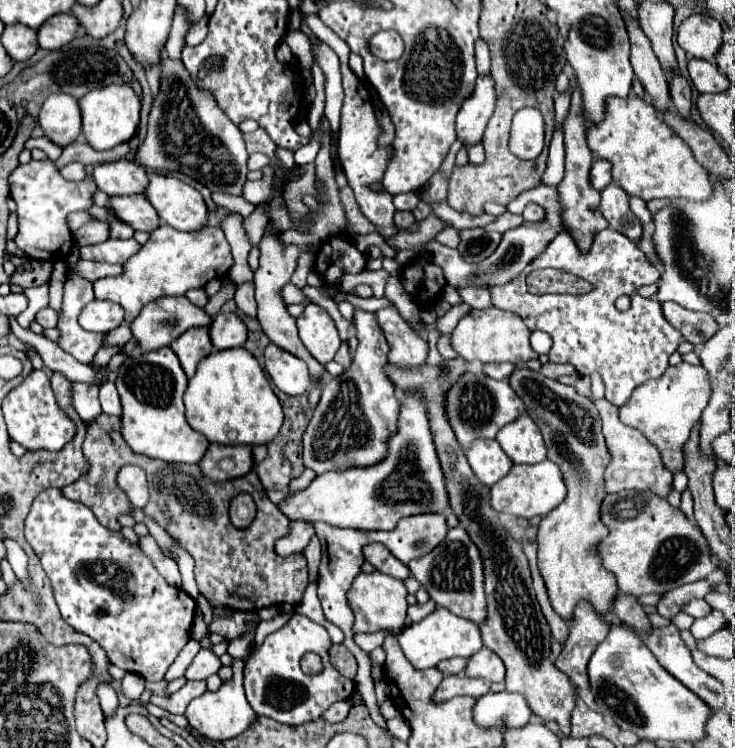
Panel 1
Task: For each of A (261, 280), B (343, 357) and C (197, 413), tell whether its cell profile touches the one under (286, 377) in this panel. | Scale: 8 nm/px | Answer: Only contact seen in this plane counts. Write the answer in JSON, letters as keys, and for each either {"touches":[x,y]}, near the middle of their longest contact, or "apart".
{"A":{"touches":[295,356]},"B":"apart","C":{"touches":[267,377]}}

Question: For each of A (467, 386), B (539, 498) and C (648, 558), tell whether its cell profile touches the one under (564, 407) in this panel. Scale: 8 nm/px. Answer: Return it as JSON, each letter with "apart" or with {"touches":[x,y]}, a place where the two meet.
{"A":{"touches":[517,395]},"B":{"touches":[563,482]},"C":{"touches":[601,541]}}

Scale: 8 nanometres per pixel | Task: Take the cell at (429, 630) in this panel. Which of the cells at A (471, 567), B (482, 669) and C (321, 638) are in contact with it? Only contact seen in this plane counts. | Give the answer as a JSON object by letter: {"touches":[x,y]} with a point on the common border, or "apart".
{"A":{"touches":[457,615]},"B":{"touches":[475,652]},"C":"apart"}

